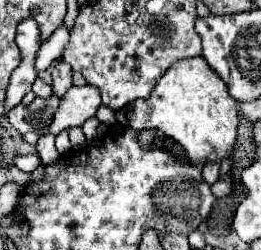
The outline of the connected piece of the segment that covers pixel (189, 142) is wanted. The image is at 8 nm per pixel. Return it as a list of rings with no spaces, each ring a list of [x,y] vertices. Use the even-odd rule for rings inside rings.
[[[202,57],[178,59],[170,69],[156,81],[148,99],[136,99],[116,113],[122,127],[158,129],[164,135],[178,141],[190,161],[222,161],[232,153],[238,129],[238,109],[236,101],[226,91],[226,85],[208,69]]]

